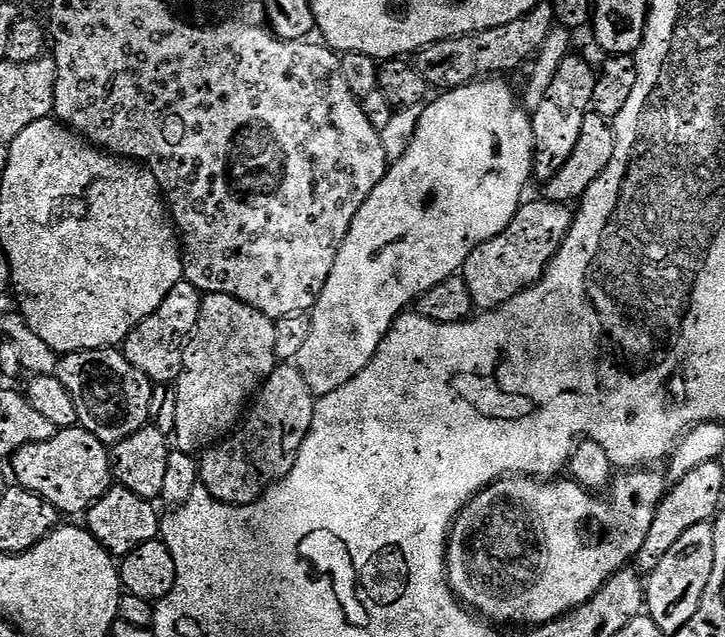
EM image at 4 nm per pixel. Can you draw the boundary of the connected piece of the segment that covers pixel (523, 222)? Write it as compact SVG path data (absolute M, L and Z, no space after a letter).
M543 198L530 200L521 203L510 226L502 230L502 234L478 246L472 251L470 258L466 258L462 275L466 286L470 286L470 296L477 309L501 308L544 279L549 262L556 257L562 242L572 229L574 212L569 205L556 204Z

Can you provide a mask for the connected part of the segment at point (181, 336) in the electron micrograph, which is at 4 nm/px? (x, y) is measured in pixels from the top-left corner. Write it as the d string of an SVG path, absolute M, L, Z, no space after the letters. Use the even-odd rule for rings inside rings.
M187 282L176 284L174 290L166 294L162 306L158 306L158 310L147 316L124 340L124 356L135 368L142 370L153 385L171 385L180 379L180 372L184 369L184 351L188 349L188 342L198 326L201 310L202 293Z

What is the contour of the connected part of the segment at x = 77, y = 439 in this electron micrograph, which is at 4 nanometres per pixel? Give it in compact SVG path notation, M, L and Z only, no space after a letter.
M82 427L62 428L46 442L34 442L22 446L11 457L15 483L30 490L61 512L72 516L87 513L95 500L101 500L113 487L112 457L109 449L93 432Z

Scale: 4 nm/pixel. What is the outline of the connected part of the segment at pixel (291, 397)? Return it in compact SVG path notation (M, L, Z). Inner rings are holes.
M277 363L267 380L255 393L239 427L227 438L213 444L211 448L203 449L198 460L200 484L207 488L212 496L227 504L253 504L266 489L277 484L282 478L286 478L294 470L294 464L298 462L298 454L312 429L317 399L310 386L306 386L306 378L302 378L295 363Z

